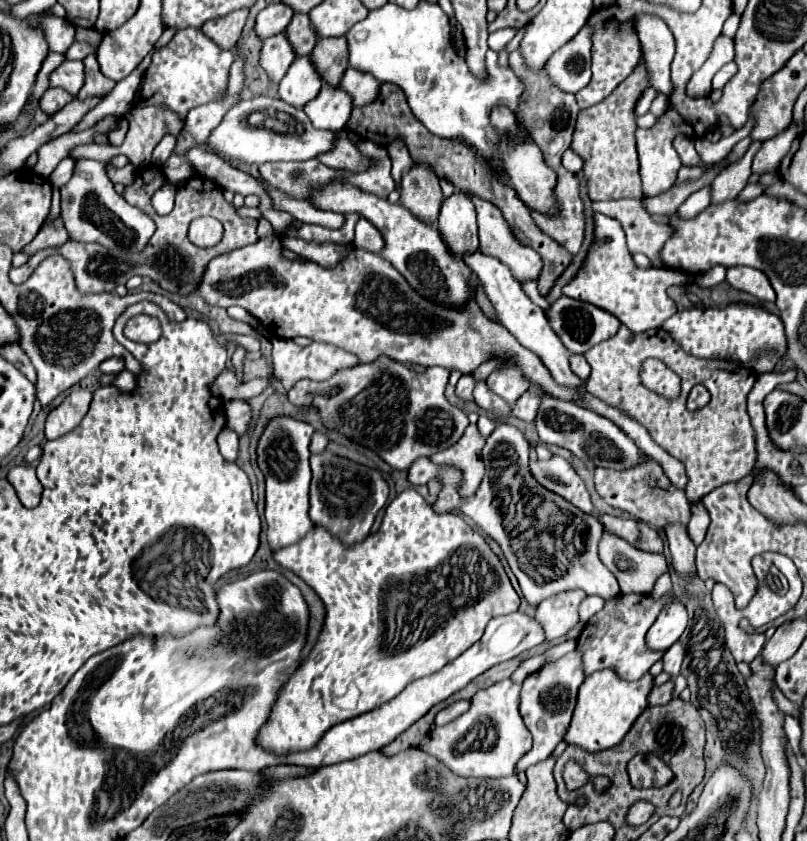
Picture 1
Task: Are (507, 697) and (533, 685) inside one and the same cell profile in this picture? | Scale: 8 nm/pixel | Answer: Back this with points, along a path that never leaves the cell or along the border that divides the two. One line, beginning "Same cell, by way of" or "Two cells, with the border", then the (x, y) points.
Two cells, with the border (513, 775), (516, 764), (524, 754), (530, 751), (533, 744), (532, 735), (528, 728), (526, 728), (519, 713), (521, 685)

